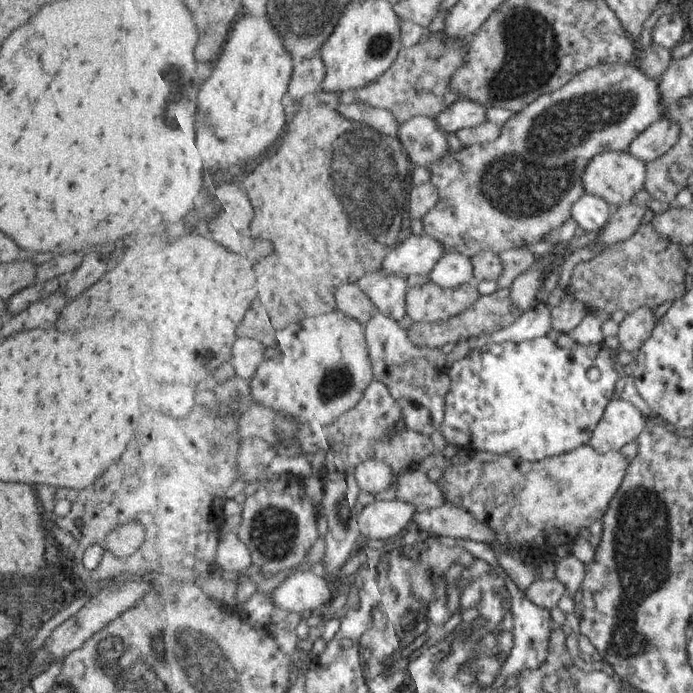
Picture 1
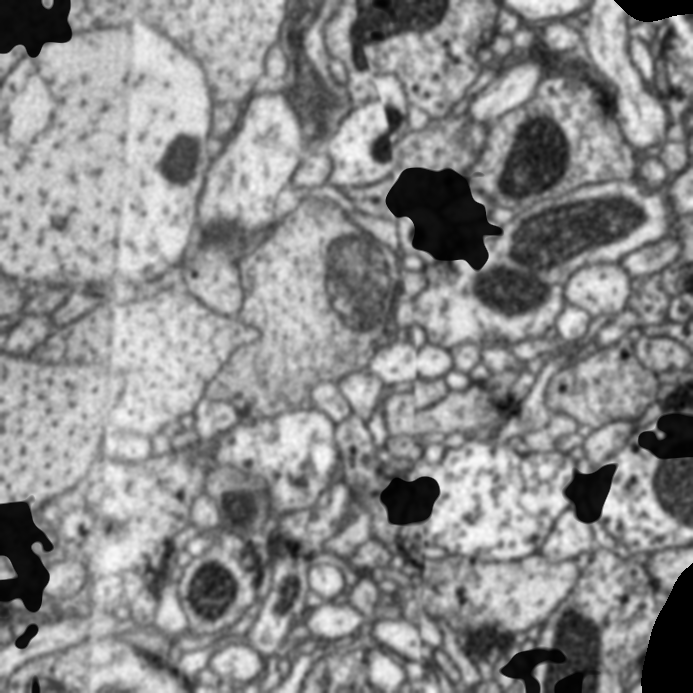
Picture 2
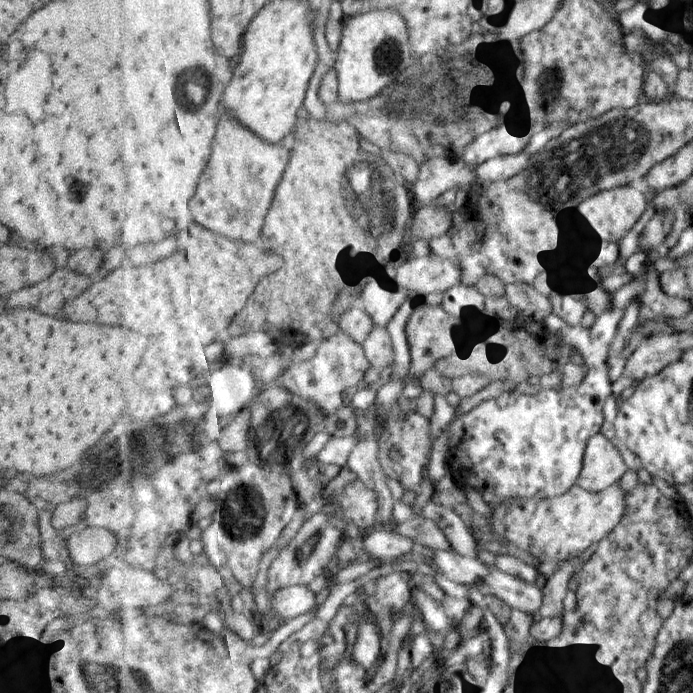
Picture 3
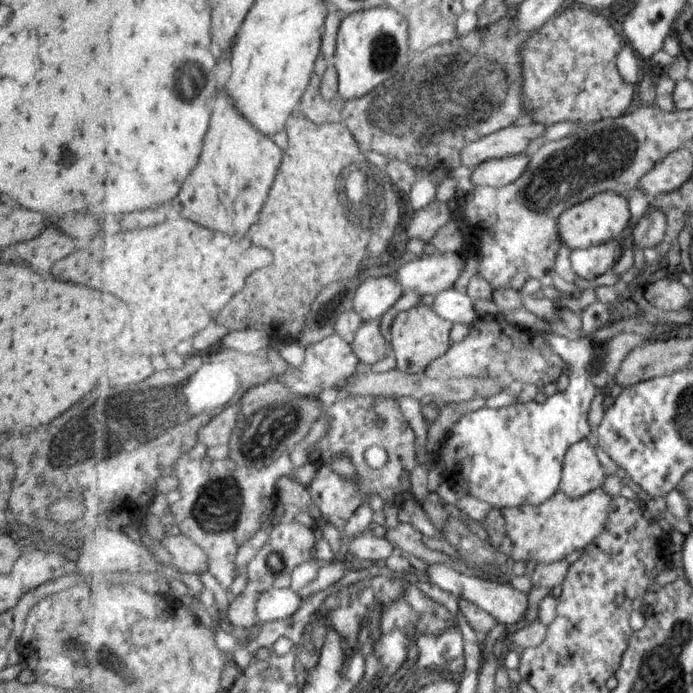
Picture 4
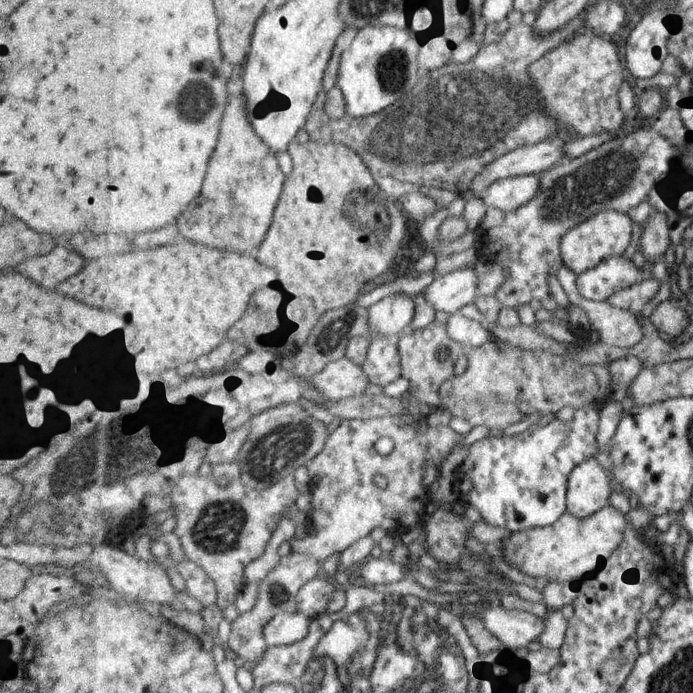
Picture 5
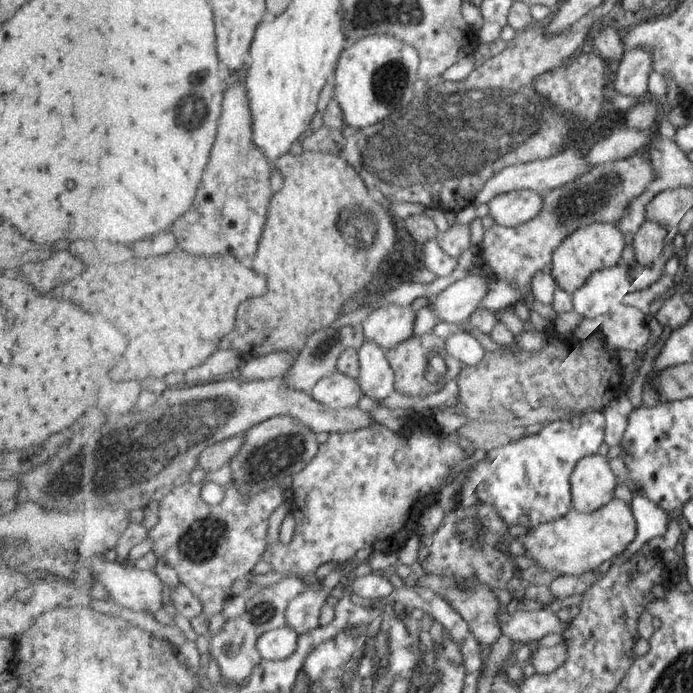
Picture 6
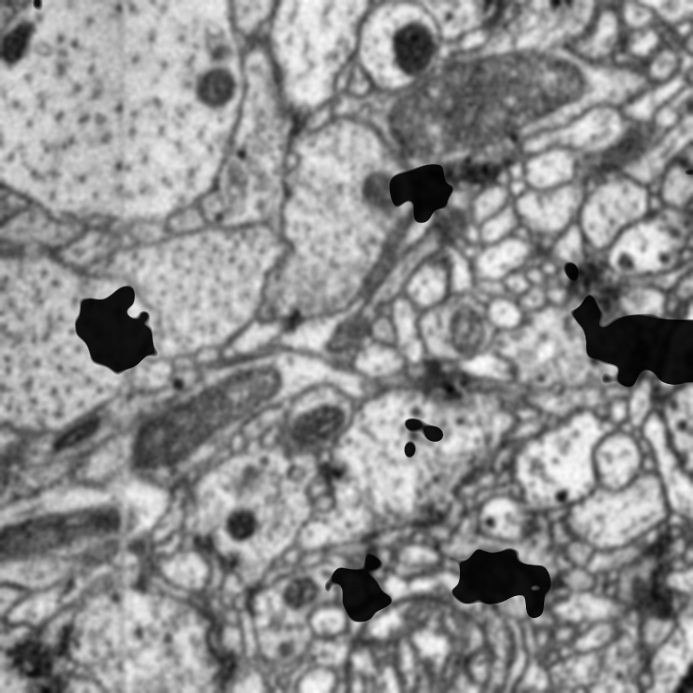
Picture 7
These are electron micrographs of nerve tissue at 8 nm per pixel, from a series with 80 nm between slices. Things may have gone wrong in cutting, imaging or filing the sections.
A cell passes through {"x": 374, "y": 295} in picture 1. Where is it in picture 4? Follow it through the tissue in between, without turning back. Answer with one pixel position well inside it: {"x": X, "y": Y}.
{"x": 376, "y": 296}

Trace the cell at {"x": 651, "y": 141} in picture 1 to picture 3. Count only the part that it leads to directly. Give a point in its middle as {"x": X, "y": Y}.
{"x": 673, "y": 172}

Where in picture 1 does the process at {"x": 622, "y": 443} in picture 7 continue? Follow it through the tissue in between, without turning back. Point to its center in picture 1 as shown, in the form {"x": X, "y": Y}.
{"x": 623, "y": 422}

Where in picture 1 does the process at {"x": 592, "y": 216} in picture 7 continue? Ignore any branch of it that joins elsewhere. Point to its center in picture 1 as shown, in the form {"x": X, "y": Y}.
{"x": 617, "y": 176}

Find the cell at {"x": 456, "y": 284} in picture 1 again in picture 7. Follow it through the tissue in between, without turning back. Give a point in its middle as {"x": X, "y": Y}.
{"x": 506, "y": 314}

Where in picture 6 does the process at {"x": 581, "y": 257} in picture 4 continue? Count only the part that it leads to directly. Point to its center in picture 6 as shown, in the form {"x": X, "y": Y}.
{"x": 617, "y": 290}

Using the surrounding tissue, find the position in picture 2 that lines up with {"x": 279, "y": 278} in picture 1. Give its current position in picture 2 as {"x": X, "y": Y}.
{"x": 254, "y": 370}

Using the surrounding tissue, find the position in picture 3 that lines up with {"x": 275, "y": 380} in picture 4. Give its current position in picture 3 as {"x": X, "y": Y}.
{"x": 296, "y": 381}

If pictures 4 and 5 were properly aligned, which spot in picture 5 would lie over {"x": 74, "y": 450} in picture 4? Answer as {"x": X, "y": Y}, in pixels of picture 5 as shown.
{"x": 76, "y": 474}

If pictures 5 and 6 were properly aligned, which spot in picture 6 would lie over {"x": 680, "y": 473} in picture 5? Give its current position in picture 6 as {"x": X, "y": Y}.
{"x": 681, "y": 472}

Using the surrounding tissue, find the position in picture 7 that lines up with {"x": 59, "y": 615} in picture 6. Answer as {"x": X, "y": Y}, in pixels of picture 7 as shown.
{"x": 101, "y": 600}

